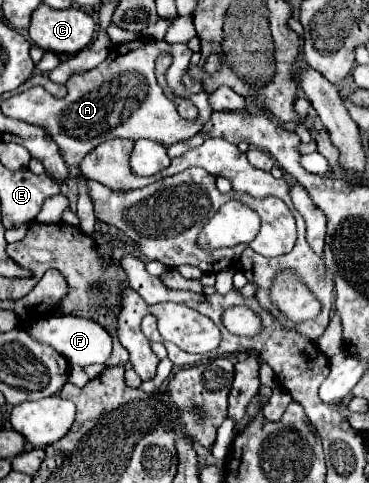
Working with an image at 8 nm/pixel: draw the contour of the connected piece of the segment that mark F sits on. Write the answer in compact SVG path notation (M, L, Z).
M51 315L51 317L45 317L45 319L39 319L31 325L25 325L23 327L35 341L39 343L45 343L45 345L51 345L59 355L63 355L71 365L81 365L81 367L87 367L87 365L93 365L93 363L99 363L99 365L105 365L109 355L111 355L111 335L95 321L89 321L89 319L83 319L83 317L69 317L69 315Z

